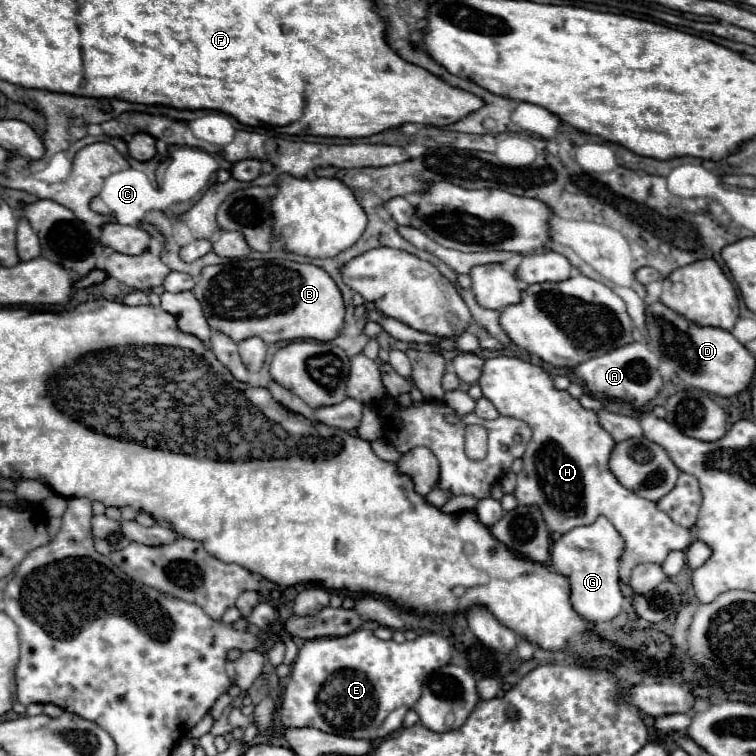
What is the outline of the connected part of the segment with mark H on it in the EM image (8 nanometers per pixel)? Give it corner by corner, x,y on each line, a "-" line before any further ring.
493,357
483,365
479,385
501,415
523,419
533,429
531,443
523,455
525,467
517,475
515,497
521,505
539,505
551,531
567,533
605,515
625,539
625,555
621,559
623,583
629,581
635,565
663,563
669,551
685,551
693,543
691,531
675,525
655,501
639,497
617,481
609,469
615,439
597,423
595,411
585,409
567,391
555,389
553,379
543,367
517,357

